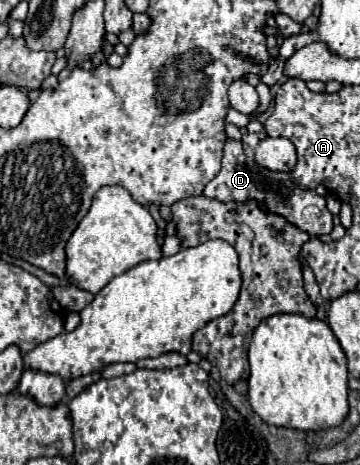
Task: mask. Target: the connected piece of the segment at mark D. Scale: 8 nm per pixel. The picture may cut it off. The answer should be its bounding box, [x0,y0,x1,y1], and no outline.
[204,139,332,237]

